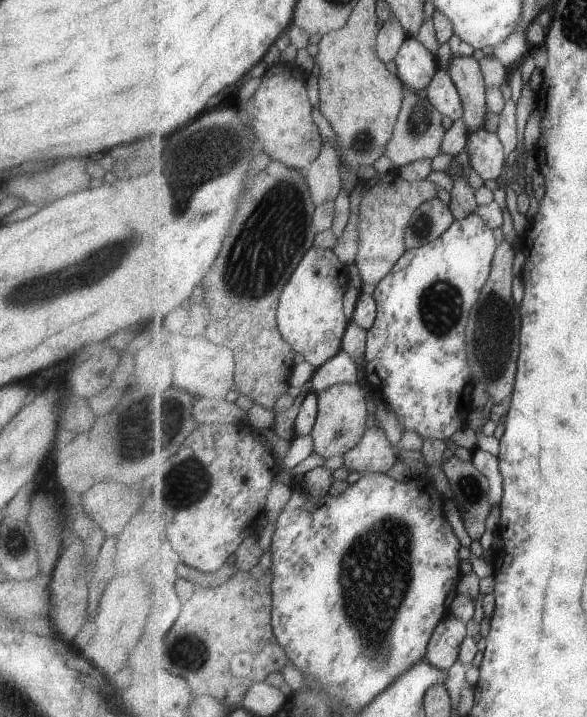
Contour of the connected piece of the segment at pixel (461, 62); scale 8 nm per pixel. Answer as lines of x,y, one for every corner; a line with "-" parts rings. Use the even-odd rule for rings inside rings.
472,55
452,57
448,71
459,89
464,104
463,119
468,126
468,136
471,136
483,125
488,112
487,86
480,61

